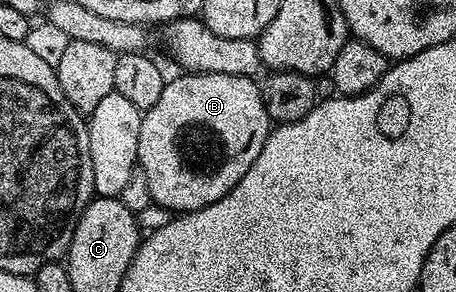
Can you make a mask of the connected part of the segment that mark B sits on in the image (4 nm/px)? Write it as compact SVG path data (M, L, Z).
M208 72L179 75L183 76L177 77L176 80L168 79L164 83L161 98L157 98L157 102L148 112L142 113L140 137L137 139L137 168L140 173L143 171L143 180L147 183L148 194L151 195L149 196L150 203L159 204L161 207L167 208L172 214L201 210L205 206L225 198L225 194L229 194L229 190L233 190L233 186L237 186L237 182L241 182L241 178L245 178L249 166L253 166L253 158L257 158L257 154L261 154L261 150L267 141L267 135L271 133L273 127L273 121L265 110L260 85L252 77L234 76L233 74L209 74Z

